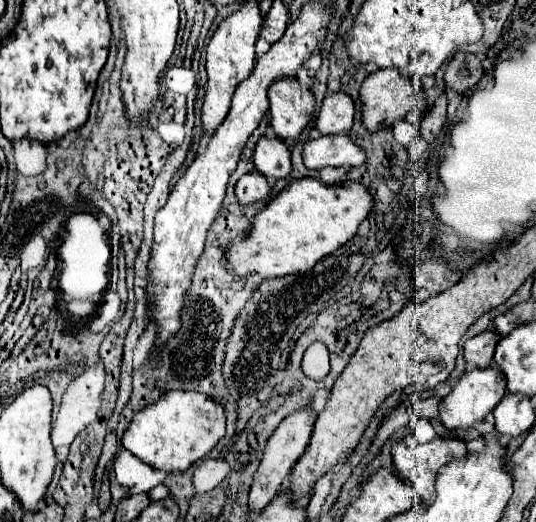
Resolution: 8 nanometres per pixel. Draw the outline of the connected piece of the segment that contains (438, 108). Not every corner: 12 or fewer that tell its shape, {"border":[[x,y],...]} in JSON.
{"border":[[447,97],[433,101],[421,123],[421,137],[435,141],[447,119]]}

